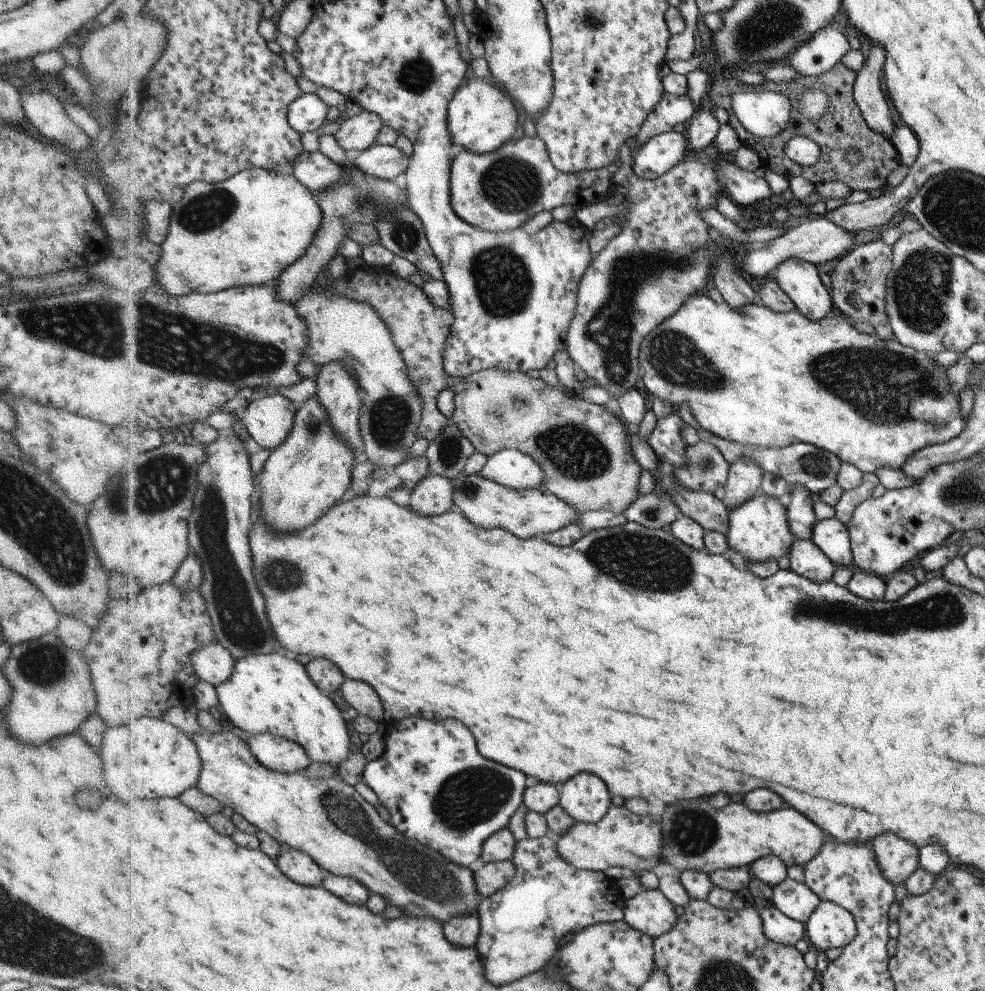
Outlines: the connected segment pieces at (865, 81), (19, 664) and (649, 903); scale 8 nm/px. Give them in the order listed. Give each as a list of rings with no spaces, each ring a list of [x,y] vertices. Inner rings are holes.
[[[874,44],[863,67],[858,71],[853,96],[857,99],[858,108],[861,108],[868,127],[891,140],[895,124],[892,121],[892,112],[888,108],[885,90],[882,89],[880,82],[884,65],[884,50]]]
[[[55,630],[14,646],[3,669],[15,690],[6,720],[18,740],[44,744],[54,736],[74,732],[83,722],[95,717],[97,696],[89,666],[80,652],[68,648],[59,639]]]
[[[658,888],[642,889],[632,898],[625,899],[624,920],[640,932],[658,938],[670,932],[677,923],[674,905]]]

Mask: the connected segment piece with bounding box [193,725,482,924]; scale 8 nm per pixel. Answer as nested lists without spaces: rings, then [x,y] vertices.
[[[228,725],[219,734],[206,732],[195,735],[205,767],[199,784],[204,792],[232,807],[260,830],[277,838],[288,848],[310,854],[328,874],[354,877],[365,884],[372,893],[384,896],[390,906],[400,908],[410,916],[438,916],[438,920],[448,922],[450,918],[462,915],[476,915],[482,896],[477,891],[474,868],[463,867],[452,862],[404,834],[399,833],[390,822],[384,821],[376,807],[356,788],[338,776],[329,779],[315,779],[305,771],[283,773],[263,765],[249,746],[244,734],[236,735],[228,730]]]

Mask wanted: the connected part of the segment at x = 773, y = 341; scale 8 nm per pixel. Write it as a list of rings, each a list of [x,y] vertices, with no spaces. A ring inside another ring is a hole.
[[[698,293],[697,295],[689,296],[689,299],[685,300],[680,310],[674,312],[670,318],[664,320],[664,322],[660,323],[656,328],[654,328],[653,331],[650,331],[649,334],[645,336],[642,347],[642,372],[645,372],[645,375],[642,377],[644,386],[646,386],[648,392],[650,392],[652,396],[655,396],[662,401],[668,400],[668,402],[673,404],[675,410],[680,408],[682,405],[688,404],[693,417],[696,419],[696,422],[698,422],[703,431],[707,432],[708,434],[711,433],[714,436],[720,436],[720,438],[724,438],[724,440],[738,442],[738,444],[744,444],[744,446],[750,446],[753,448],[770,447],[777,449],[789,447],[794,443],[810,443],[814,446],[817,446],[818,448],[835,454],[839,458],[840,462],[849,462],[850,464],[857,466],[864,474],[875,474],[875,472],[881,470],[881,468],[900,469],[902,466],[904,466],[904,464],[906,464],[906,462],[908,462],[910,456],[913,456],[914,453],[920,451],[921,448],[929,447],[930,445],[935,444],[942,444],[952,440],[954,437],[957,437],[961,434],[962,431],[965,430],[965,424],[968,423],[967,418],[963,420],[962,416],[960,415],[960,398],[951,391],[952,385],[949,384],[948,370],[946,370],[946,368],[942,365],[938,365],[937,362],[933,360],[932,356],[913,349],[912,347],[906,347],[897,339],[886,341],[878,338],[876,334],[861,333],[856,329],[856,327],[850,325],[846,321],[846,316],[836,312],[834,314],[828,315],[824,319],[812,320],[809,317],[804,316],[798,310],[787,313],[779,313],[771,308],[768,308],[764,304],[751,304],[750,306],[742,307],[741,309],[732,308],[726,301],[722,302],[721,304],[717,304],[714,302],[714,300],[712,300],[711,297]]]

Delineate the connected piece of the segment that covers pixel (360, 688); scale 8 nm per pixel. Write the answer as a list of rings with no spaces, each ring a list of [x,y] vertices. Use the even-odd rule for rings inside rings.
[[[348,680],[343,684],[345,700],[360,714],[371,716],[375,721],[382,718],[382,702],[374,688],[360,680]]]

